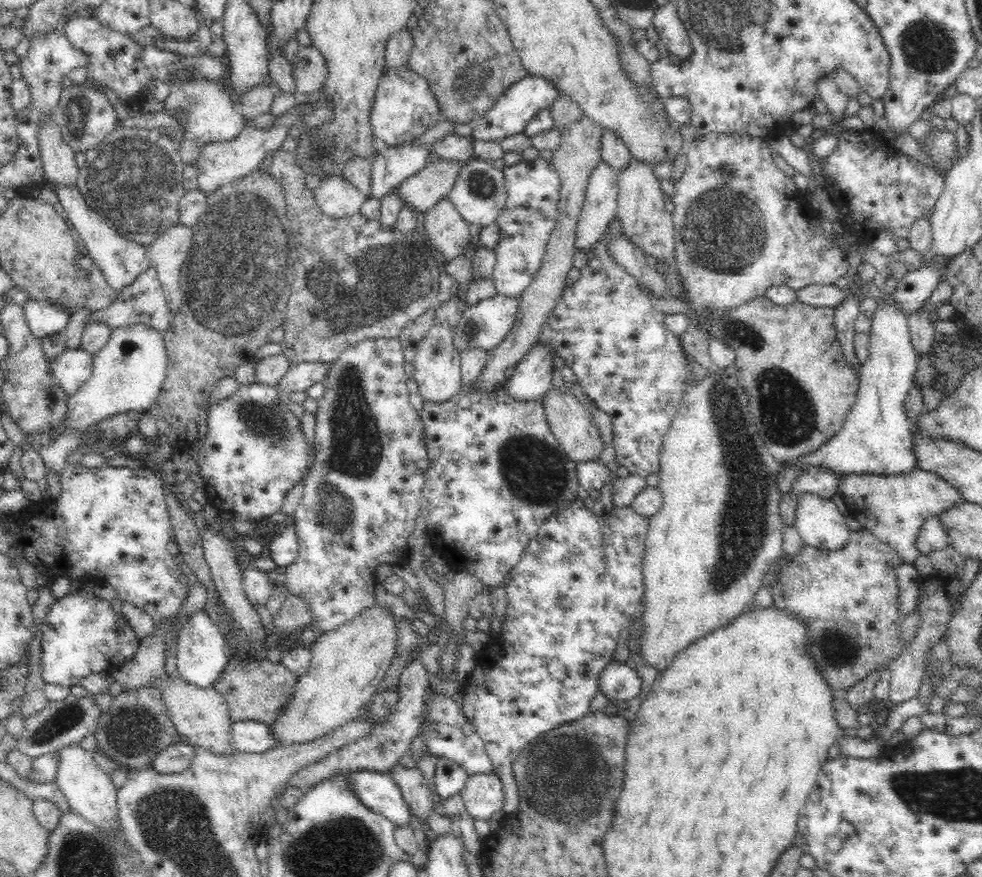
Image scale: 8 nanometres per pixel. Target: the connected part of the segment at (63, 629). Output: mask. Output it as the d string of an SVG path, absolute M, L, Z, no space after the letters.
M82 588L79 593L57 600L41 623L42 642L40 644L40 675L44 684L60 684L60 686L76 686L81 679L92 673L108 670L110 666L120 666L130 660L136 652L141 640L134 633L123 616L117 616L106 600L94 598Z

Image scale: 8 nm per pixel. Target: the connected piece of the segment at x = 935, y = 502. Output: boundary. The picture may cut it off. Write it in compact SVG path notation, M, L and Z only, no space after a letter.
M915 469L900 475L842 474L838 495L849 512L860 521L863 529L870 530L880 541L889 544L904 563L914 563L918 549L916 541L922 524L934 514L963 501L963 497L936 474Z

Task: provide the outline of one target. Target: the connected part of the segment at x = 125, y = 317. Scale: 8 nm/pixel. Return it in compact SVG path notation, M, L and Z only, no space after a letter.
M150 267L140 273L132 284L118 292L116 300L107 309L93 311L89 322L99 320L104 324L109 324L114 329L127 329L134 325L148 325L162 335L172 326L174 319L175 313L169 309L157 272Z

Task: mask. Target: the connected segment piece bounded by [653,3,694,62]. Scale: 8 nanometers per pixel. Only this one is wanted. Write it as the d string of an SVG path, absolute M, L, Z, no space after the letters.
M674 3L666 4L654 16L654 26L670 55L682 62L692 58L692 42Z

